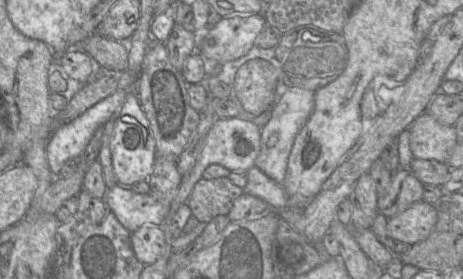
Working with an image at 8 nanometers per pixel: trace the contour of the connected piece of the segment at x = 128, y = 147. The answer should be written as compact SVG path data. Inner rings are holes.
M128 90L126 100L115 118L111 139L112 164L118 184L132 186L141 181L148 181L156 159L156 143L150 122L146 117L137 92Z

